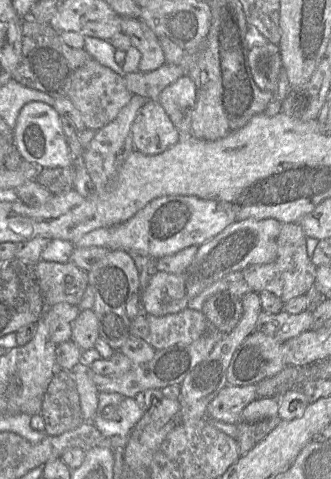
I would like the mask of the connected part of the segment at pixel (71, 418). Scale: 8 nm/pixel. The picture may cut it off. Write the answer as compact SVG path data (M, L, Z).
M56 369L44 395L40 415L45 425L44 432L49 436L56 436L73 430L84 422L75 383L75 374L70 370Z

